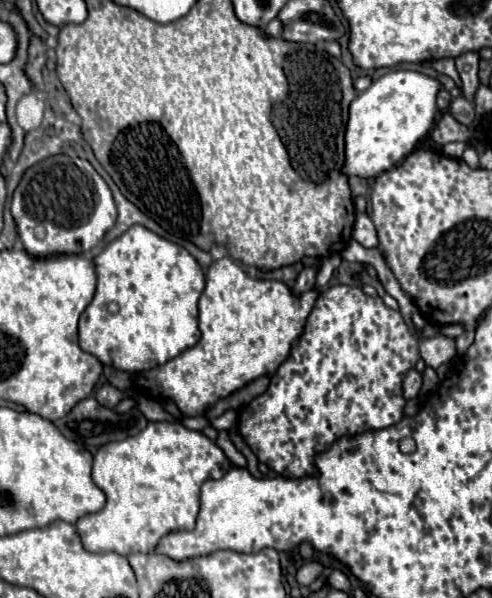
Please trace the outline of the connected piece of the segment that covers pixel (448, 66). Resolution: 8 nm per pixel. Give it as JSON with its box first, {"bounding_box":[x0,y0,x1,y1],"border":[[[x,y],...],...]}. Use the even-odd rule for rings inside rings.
{"bounding_box":[432,58,461,89],"border":[[[453,58],[434,60],[432,62],[432,67],[438,73],[451,77],[455,81],[456,85],[461,89],[461,79],[455,66],[455,60]]]}

